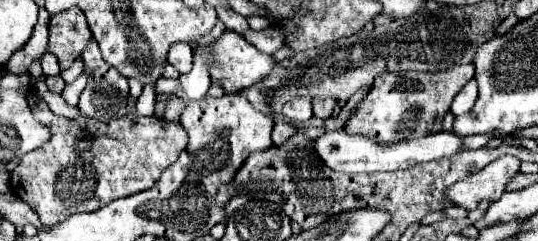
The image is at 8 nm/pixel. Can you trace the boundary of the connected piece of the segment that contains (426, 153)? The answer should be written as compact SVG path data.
M337 130L337 132L327 132L327 134L319 136L317 140L313 140L313 148L319 154L319 158L325 162L325 166L329 166L331 170L359 174L359 172L381 172L381 170L383 172L405 170L405 168L413 168L421 162L449 158L463 150L463 138L457 134L451 134L451 132L437 132L437 134L431 134L425 138L407 140L407 142L399 142L393 146L381 146L381 144L371 142L369 138L349 136L343 130Z

